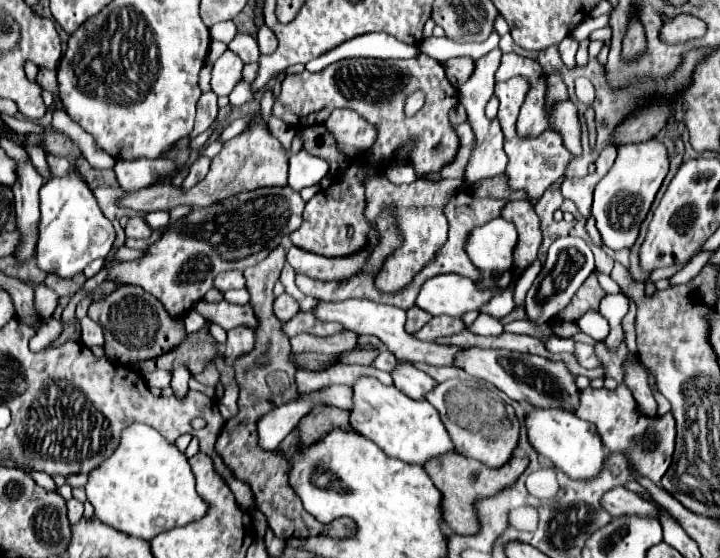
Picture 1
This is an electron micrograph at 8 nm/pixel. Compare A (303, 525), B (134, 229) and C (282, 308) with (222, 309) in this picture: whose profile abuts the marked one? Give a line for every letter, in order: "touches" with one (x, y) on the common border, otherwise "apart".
A: touches (253, 315)
B: apart
C: apart

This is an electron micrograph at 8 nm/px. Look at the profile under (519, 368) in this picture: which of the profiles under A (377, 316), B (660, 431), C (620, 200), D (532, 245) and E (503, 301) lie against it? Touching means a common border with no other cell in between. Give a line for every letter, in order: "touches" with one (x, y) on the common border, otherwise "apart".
A: touches (458, 354)
B: touches (579, 401)
C: apart
D: apart
E: apart

